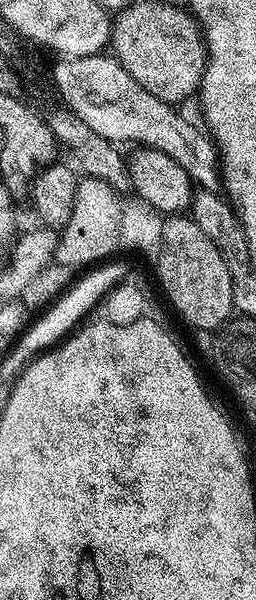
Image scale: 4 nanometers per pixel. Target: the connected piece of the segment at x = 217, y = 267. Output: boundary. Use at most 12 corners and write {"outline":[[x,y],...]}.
{"outline":[[187,215],[164,220],[155,281],[196,331],[234,312],[221,252]]}

